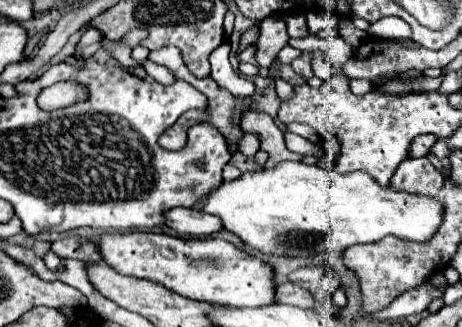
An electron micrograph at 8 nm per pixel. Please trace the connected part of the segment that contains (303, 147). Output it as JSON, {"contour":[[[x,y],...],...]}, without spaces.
{"contour":[[[285,133],[285,143],[287,143],[287,149],[293,151],[293,153],[299,153],[299,155],[313,155],[315,151],[315,145],[295,133]]]}

